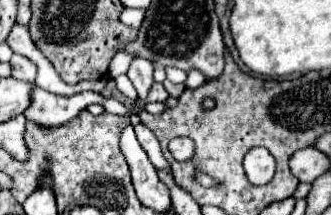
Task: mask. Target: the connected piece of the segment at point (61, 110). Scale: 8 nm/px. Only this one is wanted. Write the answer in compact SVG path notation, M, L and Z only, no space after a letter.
M35 87L31 91L31 105L27 107L25 117L41 125L61 125L77 117L81 109L87 109L87 105L101 103L101 99L103 97L93 91L83 91L63 97Z

